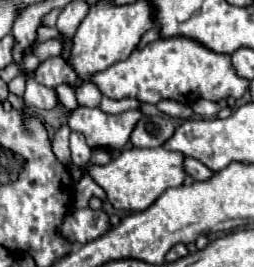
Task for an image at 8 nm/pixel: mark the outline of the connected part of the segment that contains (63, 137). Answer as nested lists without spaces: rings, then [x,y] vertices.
[[[67,123],[65,125],[61,125],[57,131],[55,131],[55,135],[53,135],[53,153],[55,153],[55,157],[63,163],[63,165],[71,165],[71,151],[69,151],[69,133],[71,133],[71,129],[67,127]]]

